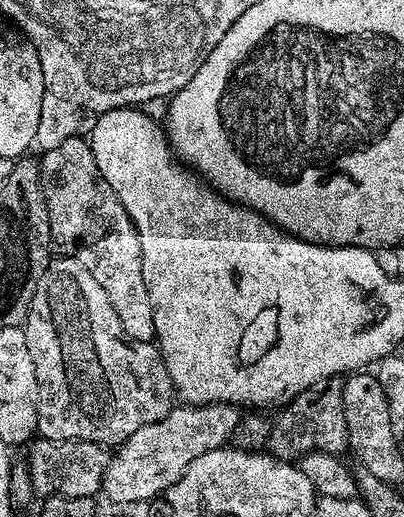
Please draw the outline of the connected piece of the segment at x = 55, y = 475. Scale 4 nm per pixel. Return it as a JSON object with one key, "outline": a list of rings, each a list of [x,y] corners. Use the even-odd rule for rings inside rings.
{"outline":[[[34,439],[28,445],[29,481],[38,497],[66,496],[67,498],[96,497],[109,465],[110,449],[103,444],[82,440]]]}

